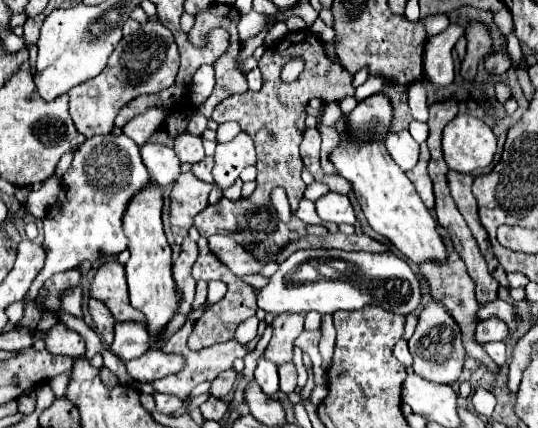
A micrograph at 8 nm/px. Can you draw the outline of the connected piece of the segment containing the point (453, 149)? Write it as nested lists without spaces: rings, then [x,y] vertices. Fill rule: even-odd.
[[[456,115],[444,129],[444,159],[452,171],[472,173],[492,163],[496,153],[496,135],[478,117]]]

